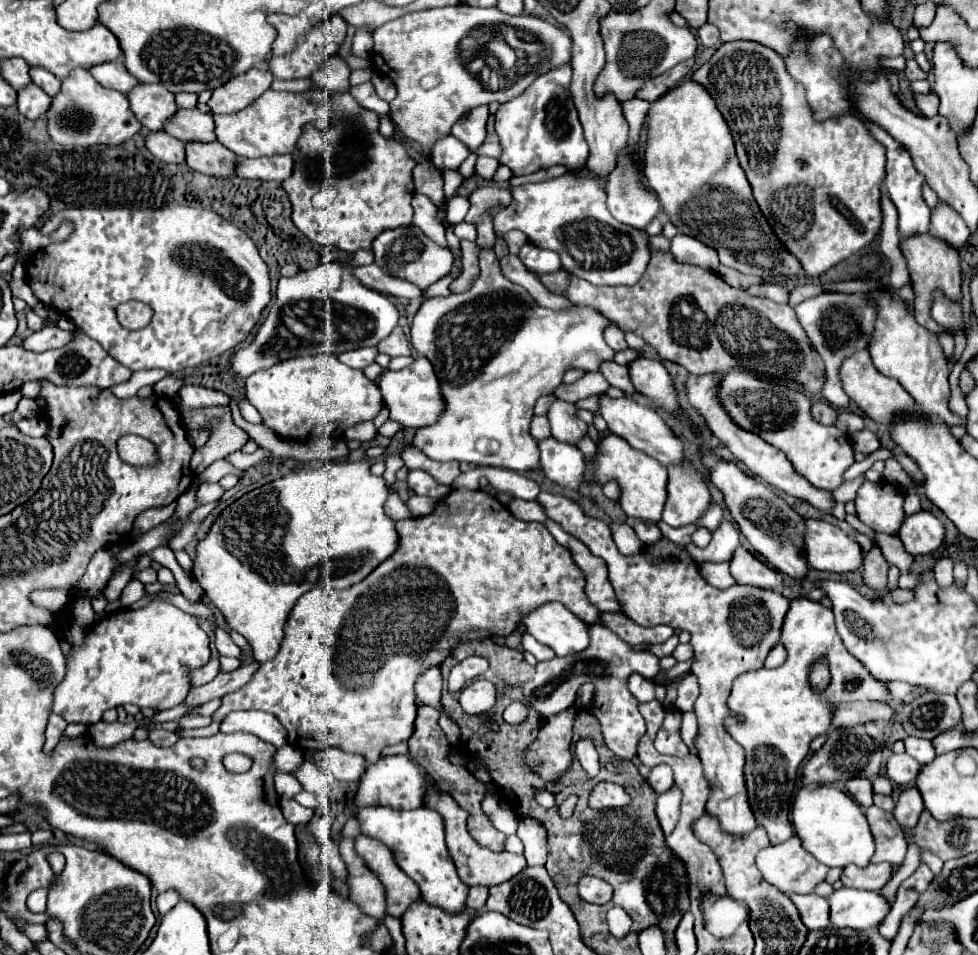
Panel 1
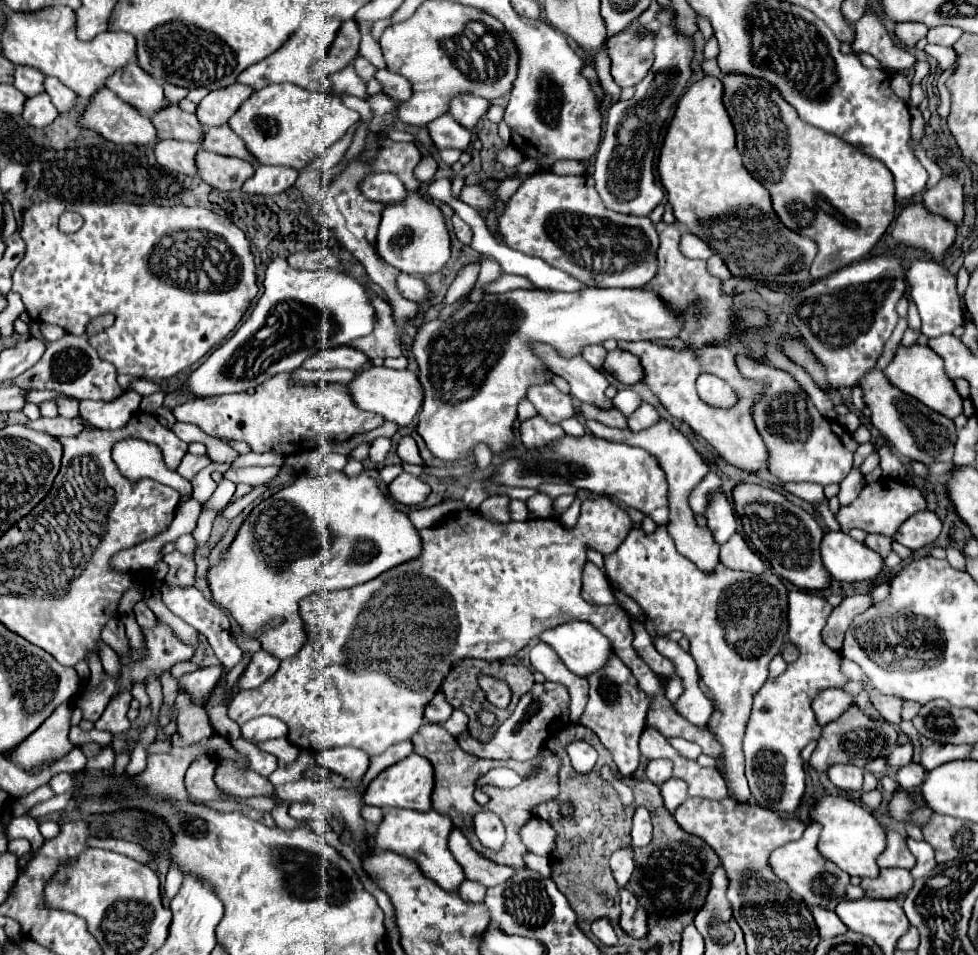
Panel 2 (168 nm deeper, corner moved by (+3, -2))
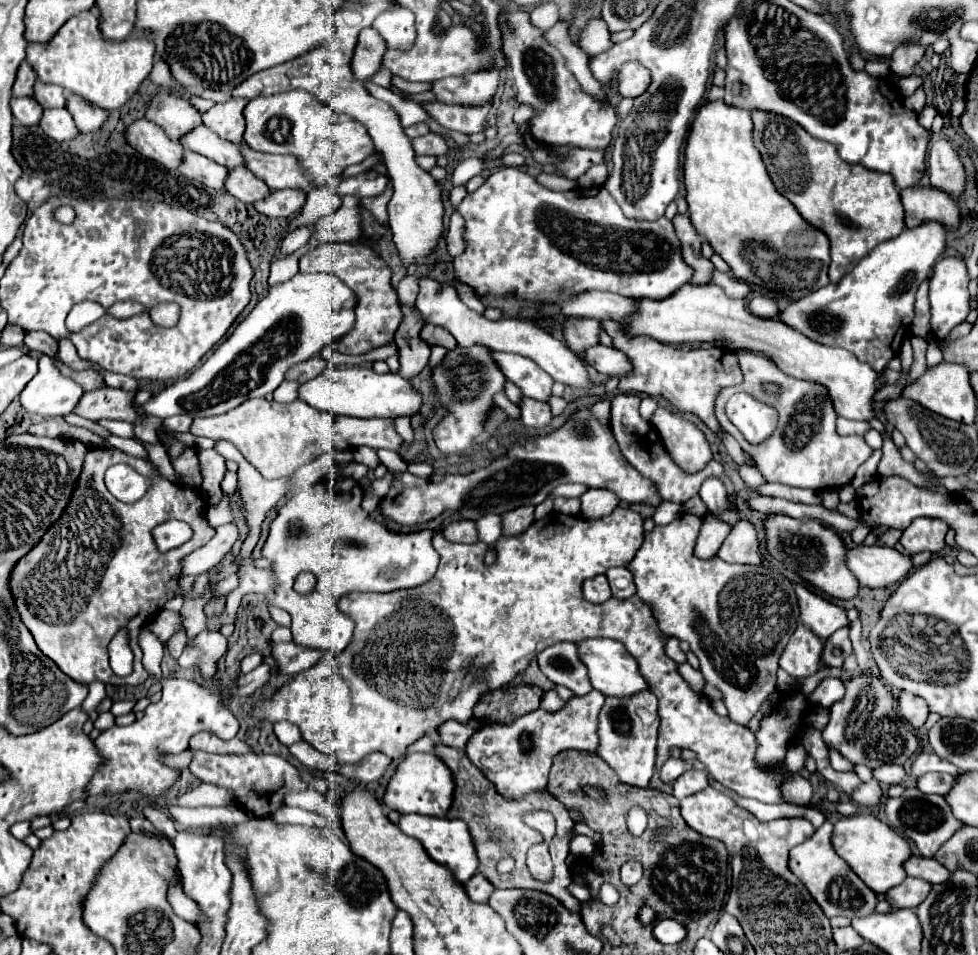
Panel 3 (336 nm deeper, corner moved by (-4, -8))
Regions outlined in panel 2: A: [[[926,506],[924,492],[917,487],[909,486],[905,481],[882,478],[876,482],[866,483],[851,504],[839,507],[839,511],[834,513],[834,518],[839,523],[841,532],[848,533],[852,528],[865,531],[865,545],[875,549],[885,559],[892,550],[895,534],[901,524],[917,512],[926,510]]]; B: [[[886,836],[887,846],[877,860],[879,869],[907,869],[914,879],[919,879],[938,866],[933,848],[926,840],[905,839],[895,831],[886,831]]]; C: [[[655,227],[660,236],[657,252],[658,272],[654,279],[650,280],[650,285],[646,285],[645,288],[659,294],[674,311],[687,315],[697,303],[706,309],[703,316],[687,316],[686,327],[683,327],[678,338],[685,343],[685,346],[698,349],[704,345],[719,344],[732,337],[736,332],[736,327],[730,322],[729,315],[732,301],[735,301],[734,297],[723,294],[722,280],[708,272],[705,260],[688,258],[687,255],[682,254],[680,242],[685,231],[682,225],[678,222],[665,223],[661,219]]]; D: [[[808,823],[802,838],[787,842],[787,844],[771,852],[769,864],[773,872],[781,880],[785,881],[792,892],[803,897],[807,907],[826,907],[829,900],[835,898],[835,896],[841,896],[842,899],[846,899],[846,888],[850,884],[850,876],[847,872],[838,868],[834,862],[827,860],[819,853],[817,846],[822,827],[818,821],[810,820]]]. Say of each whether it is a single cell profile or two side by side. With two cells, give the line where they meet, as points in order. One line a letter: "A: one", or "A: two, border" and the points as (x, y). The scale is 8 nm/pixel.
A: two, border (867, 533), (878, 532), (893, 537)
B: two, border (907, 839), (908, 850), (915, 859), (915, 863), (910, 870)
C: one
D: one

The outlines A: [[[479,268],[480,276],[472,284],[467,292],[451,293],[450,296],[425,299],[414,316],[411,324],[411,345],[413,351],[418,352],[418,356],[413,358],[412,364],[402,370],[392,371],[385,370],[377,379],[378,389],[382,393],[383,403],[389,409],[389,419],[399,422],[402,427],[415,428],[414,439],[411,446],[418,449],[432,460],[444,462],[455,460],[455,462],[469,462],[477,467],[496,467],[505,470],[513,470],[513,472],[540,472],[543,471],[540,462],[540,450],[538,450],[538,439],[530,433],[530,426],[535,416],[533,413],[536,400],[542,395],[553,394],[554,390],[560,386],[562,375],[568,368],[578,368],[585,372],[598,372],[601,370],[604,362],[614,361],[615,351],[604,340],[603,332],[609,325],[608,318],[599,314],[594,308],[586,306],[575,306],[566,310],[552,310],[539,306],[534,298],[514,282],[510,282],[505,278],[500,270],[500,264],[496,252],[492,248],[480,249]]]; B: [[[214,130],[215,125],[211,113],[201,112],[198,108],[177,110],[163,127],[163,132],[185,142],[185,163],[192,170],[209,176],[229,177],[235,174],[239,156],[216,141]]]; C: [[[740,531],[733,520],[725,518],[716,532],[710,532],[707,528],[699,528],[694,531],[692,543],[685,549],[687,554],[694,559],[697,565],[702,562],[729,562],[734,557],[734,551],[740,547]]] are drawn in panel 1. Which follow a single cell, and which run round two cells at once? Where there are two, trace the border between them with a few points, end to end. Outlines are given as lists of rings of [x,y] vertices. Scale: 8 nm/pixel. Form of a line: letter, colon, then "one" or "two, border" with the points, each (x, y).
A: two, border (418, 354), (423, 355), (433, 366), (445, 409), (433, 424), (417, 429)
B: two, border (215, 141), (189, 140), (185, 142)
C: two, border (712, 533), (711, 540), (703, 547), (692, 544)

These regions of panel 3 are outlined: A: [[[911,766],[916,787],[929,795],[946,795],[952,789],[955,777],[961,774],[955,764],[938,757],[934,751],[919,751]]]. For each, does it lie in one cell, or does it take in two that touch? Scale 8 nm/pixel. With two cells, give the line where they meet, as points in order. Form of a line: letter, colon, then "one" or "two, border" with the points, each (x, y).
A: two, border (955, 776), (952, 773), (930, 771), (916, 779)

